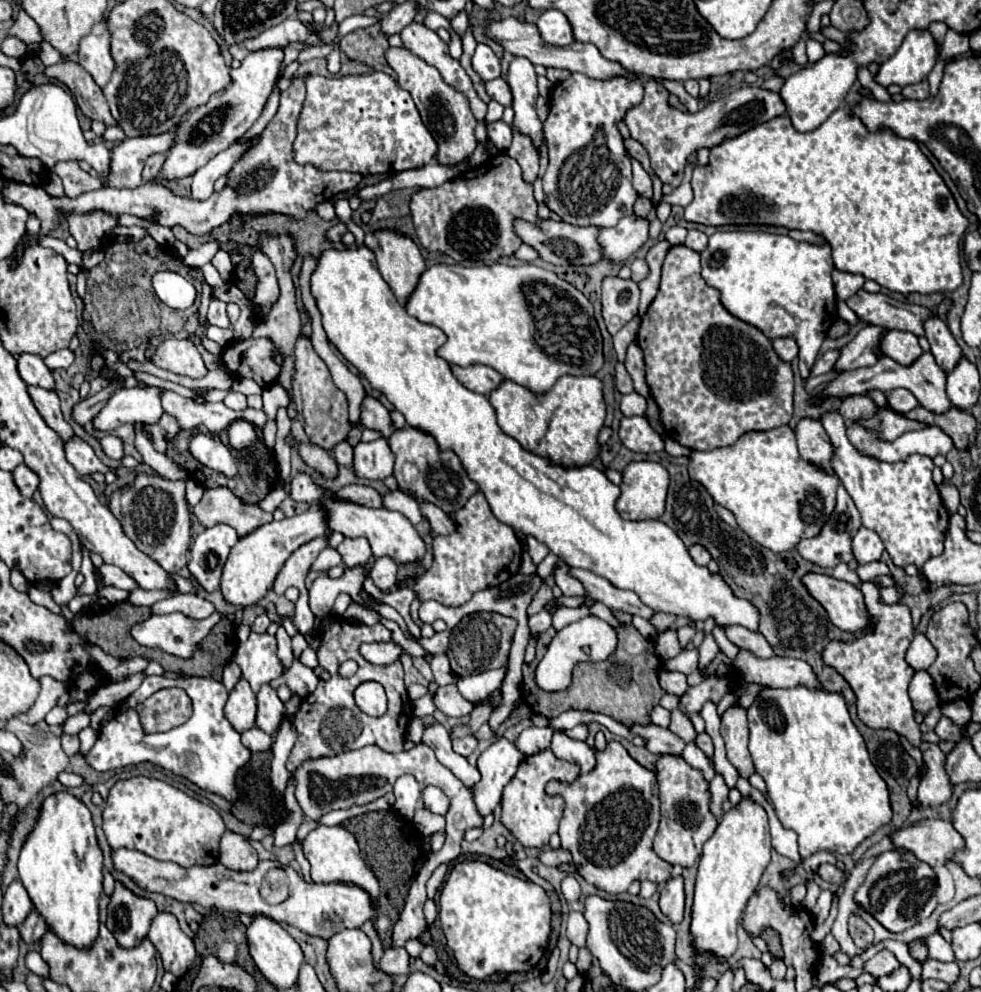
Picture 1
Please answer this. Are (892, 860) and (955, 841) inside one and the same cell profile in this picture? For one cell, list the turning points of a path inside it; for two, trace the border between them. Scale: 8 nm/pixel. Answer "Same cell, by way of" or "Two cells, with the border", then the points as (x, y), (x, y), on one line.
Two cells, with the border (893, 847), (900, 848), (900, 850), (906, 849), (908, 852), (914, 853), (919, 861), (923, 861), (923, 863), (927, 863), (927, 865), (933, 868)

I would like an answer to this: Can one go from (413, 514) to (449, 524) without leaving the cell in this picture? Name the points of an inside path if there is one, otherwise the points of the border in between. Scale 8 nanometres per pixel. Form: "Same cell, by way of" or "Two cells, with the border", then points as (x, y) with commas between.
Two cells, with the border (420, 501), (421, 511), (423, 512), (423, 515), (429, 520), (429, 523), (431, 524), (431, 529), (434, 531), (433, 535)

